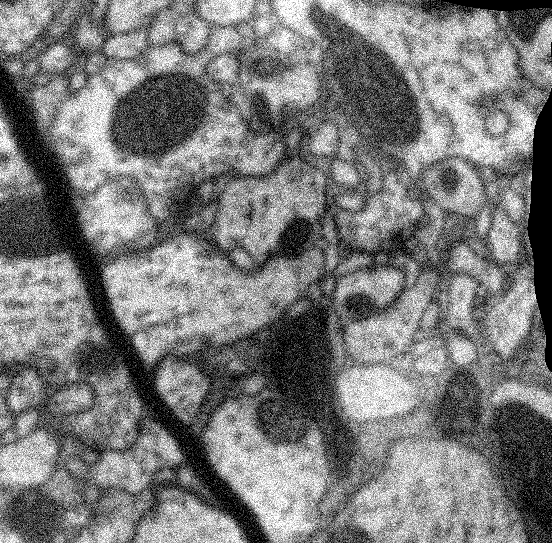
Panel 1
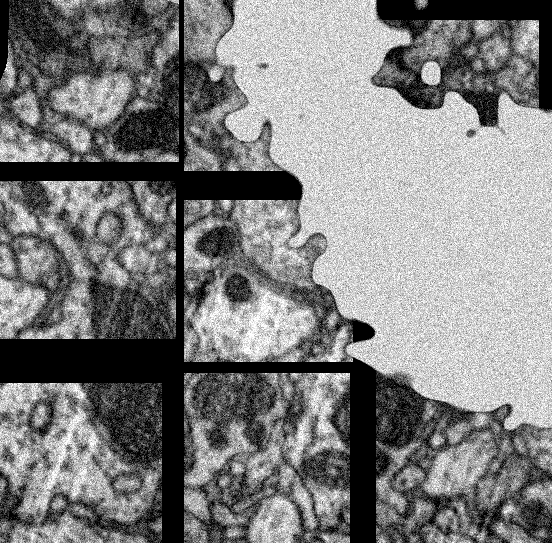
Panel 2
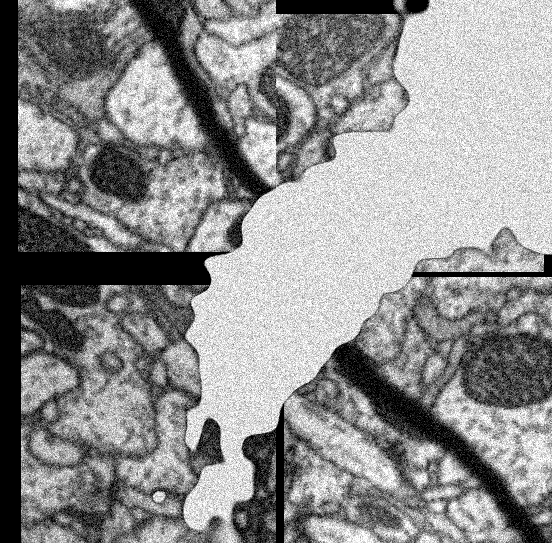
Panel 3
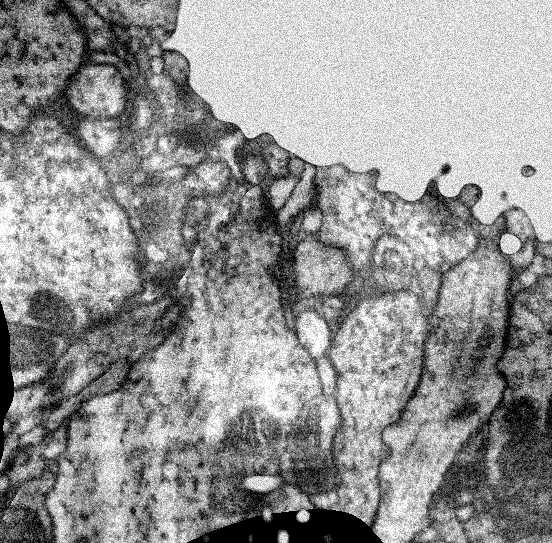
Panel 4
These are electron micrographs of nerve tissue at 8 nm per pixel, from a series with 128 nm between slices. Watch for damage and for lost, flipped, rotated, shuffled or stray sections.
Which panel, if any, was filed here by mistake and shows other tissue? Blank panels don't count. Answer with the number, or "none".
4

